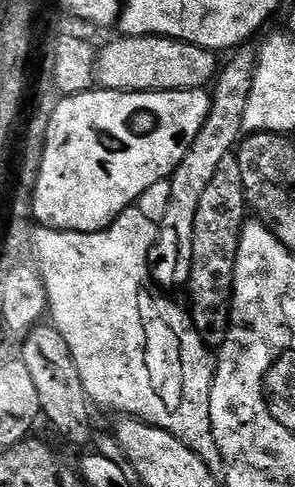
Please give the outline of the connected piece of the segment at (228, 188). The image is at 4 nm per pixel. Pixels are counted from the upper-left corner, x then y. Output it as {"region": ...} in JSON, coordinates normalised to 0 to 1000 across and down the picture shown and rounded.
{"region":[[[803,318],[763,320],[732,341],[732,357],[664,427],[661,470],[651,472],[651,542],[627,598],[644,598],[637,639],[658,676],[715,717],[749,715],[780,676],[780,614],[793,593],[793,548],[807,489],[824,460],[841,452],[841,421],[827,366],[814,366],[814,333]]]}

